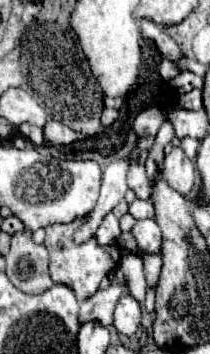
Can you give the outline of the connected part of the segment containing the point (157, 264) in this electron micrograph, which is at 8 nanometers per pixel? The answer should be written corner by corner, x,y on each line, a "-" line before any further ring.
146,255
144,257
144,275
146,275
146,283
150,289
158,287
158,275
160,275
160,267
162,267
162,257
160,255

